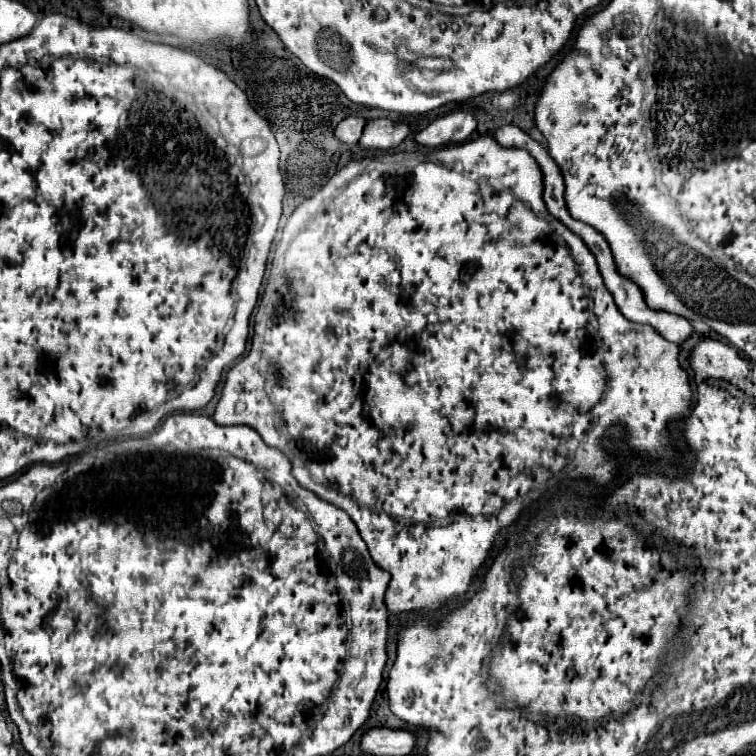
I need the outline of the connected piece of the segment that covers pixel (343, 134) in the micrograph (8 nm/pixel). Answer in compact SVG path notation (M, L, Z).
M347 117L343 119L337 129L335 129L335 137L343 143L357 143L363 135L365 129L365 119L361 117Z

